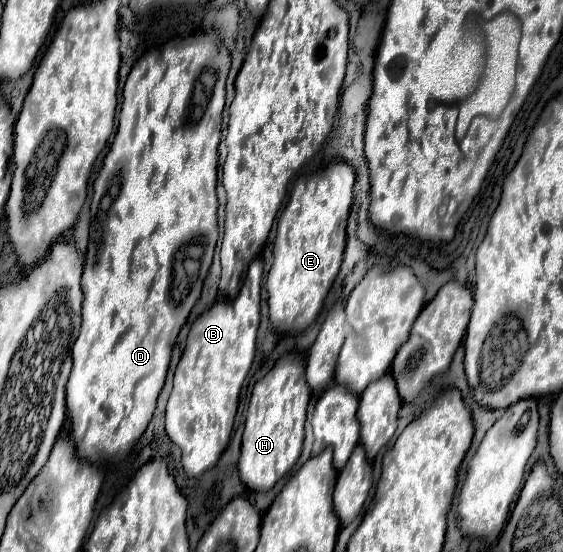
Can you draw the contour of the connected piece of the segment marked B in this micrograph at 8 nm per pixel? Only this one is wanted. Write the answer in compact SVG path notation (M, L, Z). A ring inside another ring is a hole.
M255 257L251 263L249 263L249 269L247 269L247 275L245 275L245 283L239 291L239 295L231 301L231 303L225 303L227 307L231 307L231 311L225 311L225 305L211 305L205 313L201 313L195 323L191 325L191 331L187 335L187 345L185 345L185 351L179 359L179 365L175 369L175 375L173 375L173 391L171 391L171 397L167 401L167 409L165 409L165 431L167 431L167 437L181 449L181 465L185 469L185 475L187 477L199 477L203 475L209 467L213 467L219 459L219 455L223 453L223 449L227 447L229 443L229 437L231 437L231 429L233 429L233 419L235 419L235 413L237 413L237 405L239 405L239 391L241 391L241 385L245 381L245 375L253 363L253 357L255 357L255 337L257 337L257 327L259 327L259 301L261 301L261 279L263 279L263 261L261 257Z

